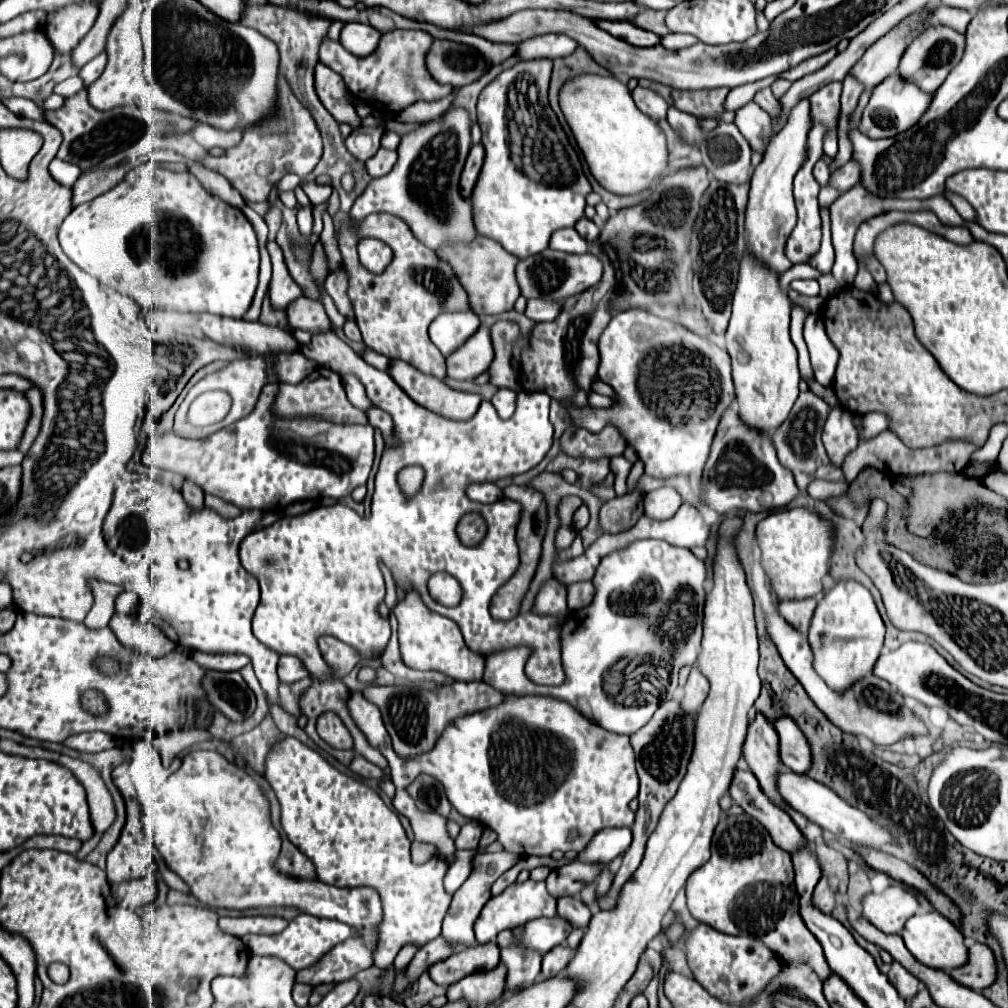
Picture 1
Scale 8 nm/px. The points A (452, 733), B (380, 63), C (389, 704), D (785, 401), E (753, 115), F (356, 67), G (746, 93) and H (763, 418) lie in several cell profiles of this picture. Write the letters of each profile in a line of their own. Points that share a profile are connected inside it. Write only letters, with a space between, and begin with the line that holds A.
A
B F
C
D H
E
G

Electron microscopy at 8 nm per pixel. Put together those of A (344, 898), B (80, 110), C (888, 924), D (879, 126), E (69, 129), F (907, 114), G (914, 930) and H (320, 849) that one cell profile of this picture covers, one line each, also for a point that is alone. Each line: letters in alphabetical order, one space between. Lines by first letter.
A
B E
C
D F
G
H

